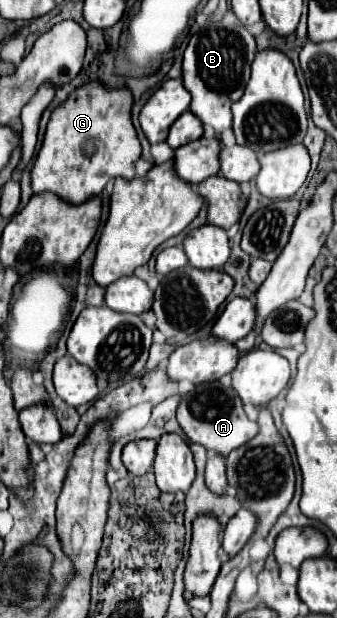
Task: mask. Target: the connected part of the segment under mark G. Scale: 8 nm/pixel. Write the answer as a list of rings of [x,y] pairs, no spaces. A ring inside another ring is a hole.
[[[97,81],[77,87],[51,111],[45,139],[31,171],[33,191],[55,191],[63,201],[79,205],[99,195],[111,177],[133,179],[141,145],[131,123],[131,103],[129,89],[111,91]]]

